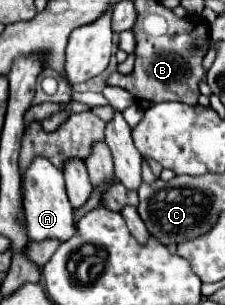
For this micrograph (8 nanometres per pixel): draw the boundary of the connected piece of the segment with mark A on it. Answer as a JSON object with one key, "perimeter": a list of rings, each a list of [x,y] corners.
{"perimeter":[[[35,158],[33,164],[25,172],[23,180],[23,208],[25,208],[25,228],[27,238],[31,242],[41,240],[59,240],[67,242],[77,234],[75,218],[73,218],[73,206],[69,204],[67,192],[65,192],[65,180],[63,172],[59,172],[53,164],[49,164],[47,158]]]}

